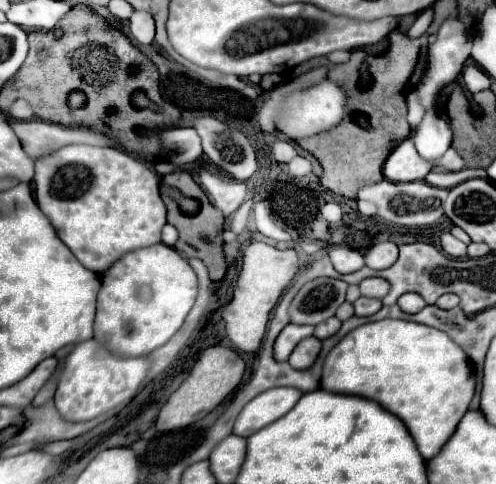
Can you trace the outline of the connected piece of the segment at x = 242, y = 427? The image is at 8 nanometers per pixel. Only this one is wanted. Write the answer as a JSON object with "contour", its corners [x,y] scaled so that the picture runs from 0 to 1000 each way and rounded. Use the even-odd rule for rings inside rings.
{"contour":[[[552,800],[528,808],[520,820],[512,820],[488,841],[468,890],[484,903],[500,903],[504,895],[516,895],[520,886],[581,853],[581,845],[589,845],[589,837],[597,837],[597,824],[605,820],[609,812],[589,800]]]}

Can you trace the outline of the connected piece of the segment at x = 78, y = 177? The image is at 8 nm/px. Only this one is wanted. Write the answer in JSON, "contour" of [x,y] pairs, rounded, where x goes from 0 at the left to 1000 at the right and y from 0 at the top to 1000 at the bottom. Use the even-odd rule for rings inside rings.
{"contour":[[[133,300],[73,333],[73,419],[97,444],[121,498],[149,531],[181,560],[206,564],[250,523],[323,498],[323,477],[335,461],[335,428],[323,411],[323,366],[298,349],[290,333],[234,304]]]}

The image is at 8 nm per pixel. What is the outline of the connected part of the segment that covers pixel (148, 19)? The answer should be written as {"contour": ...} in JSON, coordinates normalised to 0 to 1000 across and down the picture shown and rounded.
{"contour":[[[270,23],[262,35],[262,64],[278,89],[302,93],[310,81],[310,39],[294,23]]]}

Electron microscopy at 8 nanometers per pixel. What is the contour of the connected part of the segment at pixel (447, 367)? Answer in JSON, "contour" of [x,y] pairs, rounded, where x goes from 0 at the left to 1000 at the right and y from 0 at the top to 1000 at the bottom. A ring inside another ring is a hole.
{"contour":[[[770,659],[718,676],[669,717],[649,754],[645,804],[758,829],[819,878],[847,940],[871,948],[940,853],[956,779],[944,738],[895,684],[835,663]]]}

